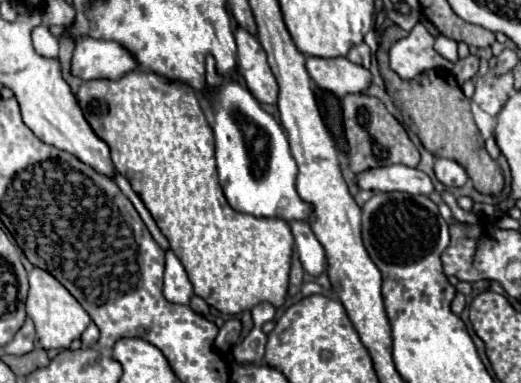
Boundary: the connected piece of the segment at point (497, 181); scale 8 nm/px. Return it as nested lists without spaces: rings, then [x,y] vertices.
[[[390,26],[378,46],[378,66],[380,74],[384,78],[386,90],[396,100],[396,106],[400,114],[404,116],[404,122],[414,130],[414,134],[420,138],[422,146],[432,152],[438,158],[450,158],[456,160],[464,170],[468,172],[474,188],[482,194],[498,194],[504,188],[504,178],[498,168],[498,164],[490,158],[490,154],[484,148],[484,138],[480,136],[472,112],[470,112],[470,100],[462,94],[456,78],[450,70],[426,70],[424,74],[418,74],[412,80],[402,80],[394,70],[388,66],[388,50],[390,46],[400,38],[400,32],[404,32],[398,26]]]

